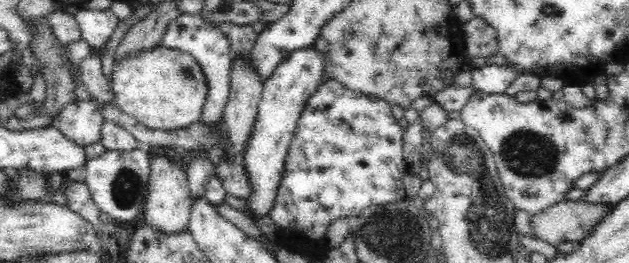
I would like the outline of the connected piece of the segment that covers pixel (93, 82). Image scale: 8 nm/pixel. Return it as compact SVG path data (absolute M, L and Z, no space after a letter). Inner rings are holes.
M95 50L87 54L87 58L81 60L79 68L81 70L81 79L85 88L90 94L95 106L100 107L101 103L113 102L113 93L110 90L108 81L103 74L101 58Z

